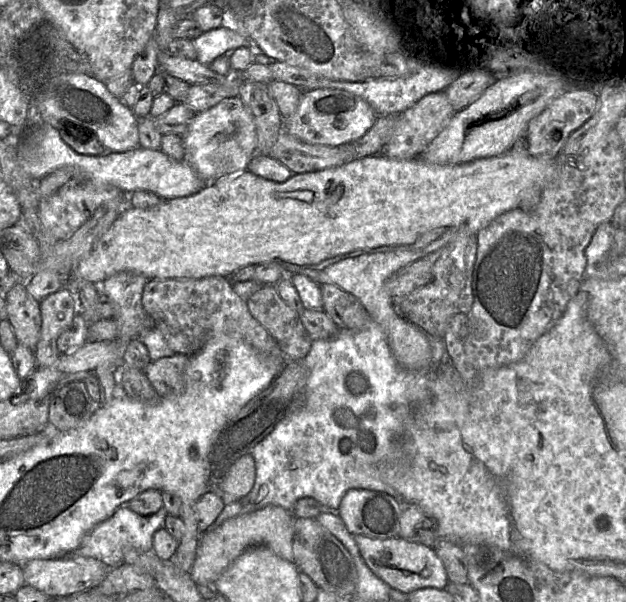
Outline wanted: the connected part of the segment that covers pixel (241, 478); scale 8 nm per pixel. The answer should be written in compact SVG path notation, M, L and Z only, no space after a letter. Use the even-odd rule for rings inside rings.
M247 455L240 458L221 480L219 487L221 499L227 504L245 496L251 490L255 476L253 457Z

